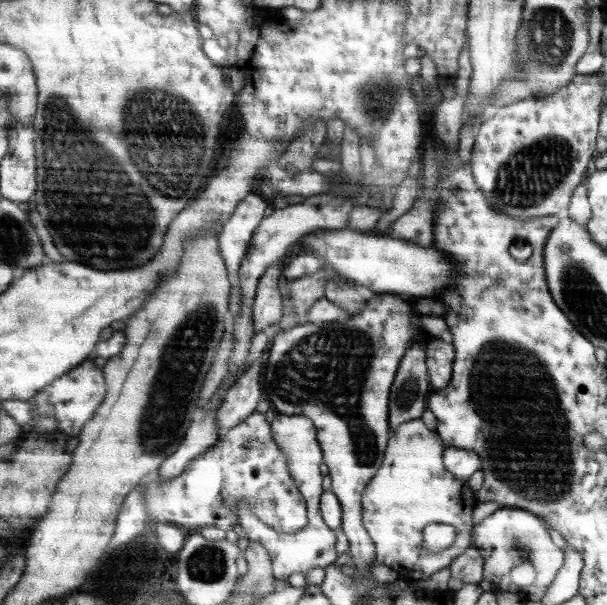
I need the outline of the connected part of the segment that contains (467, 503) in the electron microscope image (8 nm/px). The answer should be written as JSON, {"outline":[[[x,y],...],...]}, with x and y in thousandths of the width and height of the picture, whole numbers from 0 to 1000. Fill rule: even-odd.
{"outline":[[[694,693],[675,694],[651,706],[644,722],[644,740],[638,740],[634,764],[624,774],[624,787],[605,800],[605,820],[596,820],[598,866],[611,873],[611,893],[618,893],[618,907],[624,919],[619,926],[641,937],[657,952],[677,960],[705,959],[712,949],[740,936],[753,919],[766,912],[776,899],[776,873],[779,873],[779,840],[786,833],[779,810],[773,807],[769,793],[756,793],[735,770],[730,770],[730,732],[722,714],[700,707]],[[708,866],[743,869],[753,883],[753,893],[740,902],[733,912],[713,912],[703,916],[700,899],[700,879]]]}

